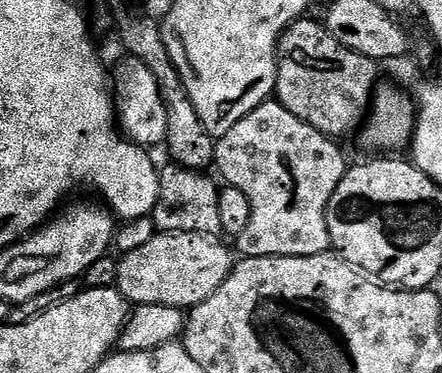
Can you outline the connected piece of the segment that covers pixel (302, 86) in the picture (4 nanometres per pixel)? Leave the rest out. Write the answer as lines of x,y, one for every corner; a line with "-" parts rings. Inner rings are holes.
311,17
296,19
280,35
280,43
276,46
276,88
275,101
280,102
298,120
306,120
318,132
333,140
341,140
347,134
355,135
372,105
374,91
378,85
380,70
377,59
367,58
350,48
340,45
340,41
329,32
327,25
311,22

